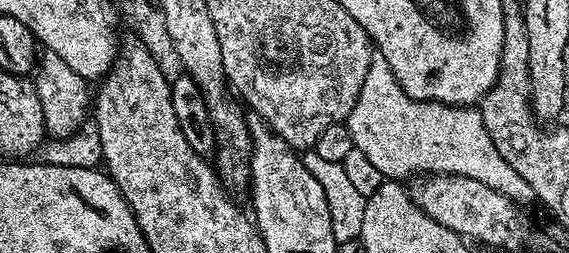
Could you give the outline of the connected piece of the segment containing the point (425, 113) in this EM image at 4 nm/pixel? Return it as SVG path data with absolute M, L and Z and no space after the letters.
M371 55L368 78L364 78L364 86L356 98L356 106L352 106L350 116L344 123L351 132L356 148L372 150L373 163L387 181L402 182L405 181L405 176L413 177L415 174L463 176L476 178L476 182L484 182L484 186L496 190L501 196L507 196L509 200L523 202L522 200L531 199L528 182L524 182L513 163L500 158L500 150L492 146L492 138L488 138L488 130L484 130L482 113L477 107L436 104L433 100L413 100L411 96L404 94L388 62L384 62L382 56Z

